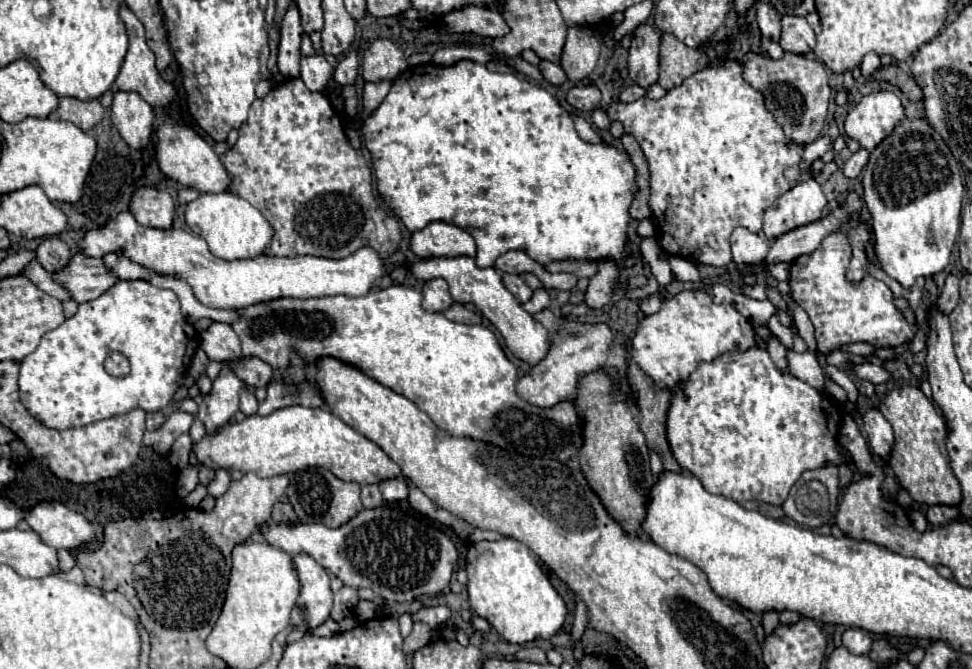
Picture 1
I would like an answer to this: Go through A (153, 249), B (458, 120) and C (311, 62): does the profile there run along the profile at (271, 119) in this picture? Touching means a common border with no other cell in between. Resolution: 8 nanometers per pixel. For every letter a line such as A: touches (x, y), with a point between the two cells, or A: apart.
A: touches (327, 257)
B: touches (373, 180)
C: touches (309, 89)

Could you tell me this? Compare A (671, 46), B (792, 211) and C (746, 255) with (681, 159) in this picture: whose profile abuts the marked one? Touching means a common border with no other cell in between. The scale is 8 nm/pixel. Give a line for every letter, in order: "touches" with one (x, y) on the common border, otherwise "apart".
A: touches (690, 76)
B: touches (772, 205)
C: touches (731, 235)

